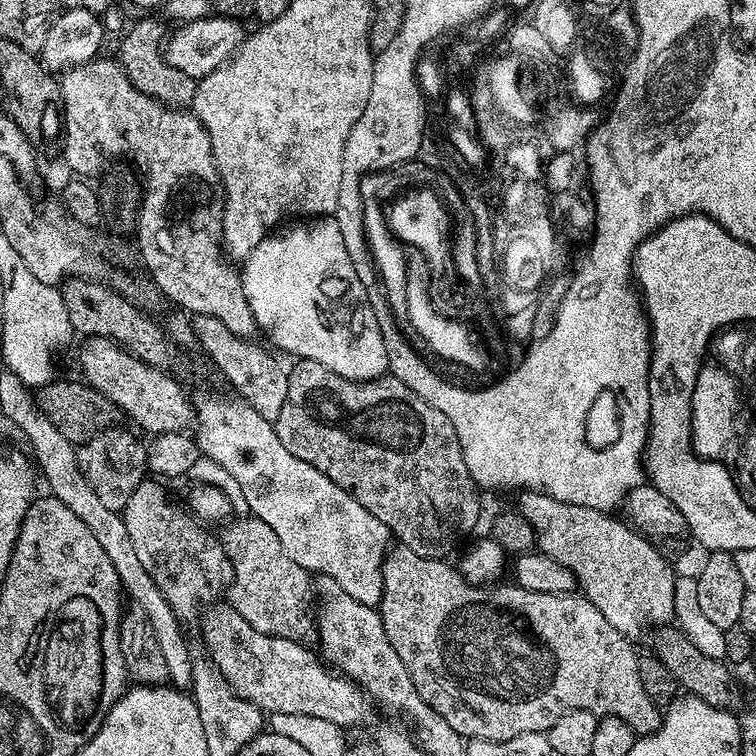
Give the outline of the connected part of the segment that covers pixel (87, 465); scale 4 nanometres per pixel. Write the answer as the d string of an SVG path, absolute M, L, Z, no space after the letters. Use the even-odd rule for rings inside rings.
M120 426L100 432L79 445L76 457L86 482L90 482L90 490L98 494L102 506L119 513L123 513L126 502L130 502L130 494L134 494L134 490L138 490L138 486L145 480L150 459L145 446L132 433L120 429Z

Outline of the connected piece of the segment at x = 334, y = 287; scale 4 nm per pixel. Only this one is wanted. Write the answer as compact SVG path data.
M308 218L303 222L292 222L289 228L281 227L264 237L262 242L250 255L243 257L244 268L239 269L242 290L246 296L246 302L250 306L250 314L254 314L257 329L261 333L269 332L272 340L284 352L289 352L292 358L313 360L322 362L326 370L334 370L342 378L351 380L376 380L388 372L388 359L386 358L386 342L382 342L382 330L378 330L378 318L374 318L374 310L368 301L366 290L350 262L350 254L346 254L346 242L342 242L342 234L338 230L338 222L334 218Z

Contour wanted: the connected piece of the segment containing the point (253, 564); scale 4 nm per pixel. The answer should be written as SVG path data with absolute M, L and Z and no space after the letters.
M251 514L241 516L225 523L223 528L222 543L228 561L233 567L233 580L226 588L227 603L238 614L242 614L242 618L246 618L246 622L250 622L250 626L254 626L254 630L258 630L262 634L287 640L307 641L307 636L310 634L312 636L314 632L313 617L311 615L310 617L304 616L304 612L310 611L311 613L314 608L313 577L286 554L278 540L278 535L274 534L274 531L270 530L269 526L266 526L265 522L260 521L256 516Z

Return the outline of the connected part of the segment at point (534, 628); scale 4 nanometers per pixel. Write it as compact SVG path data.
M396 546L384 557L384 564L381 570L384 592L381 594L378 611L381 616L382 625L385 626L386 636L390 640L395 653L402 658L402 663L409 671L414 686L420 689L420 696L429 706L437 712L460 736L473 740L509 740L518 734L530 734L531 732L547 732L562 714L570 710L600 710L600 696L606 696L606 688L618 690L618 686L634 684L638 686L638 666L640 656L629 637L623 636L610 622L606 622L602 610L594 606L582 594L567 592L566 594L534 594L534 590L522 590L515 586L509 588L498 588L500 586L481 586L471 584L464 577L459 567L448 565L447 559L431 560L414 554L403 546Z

